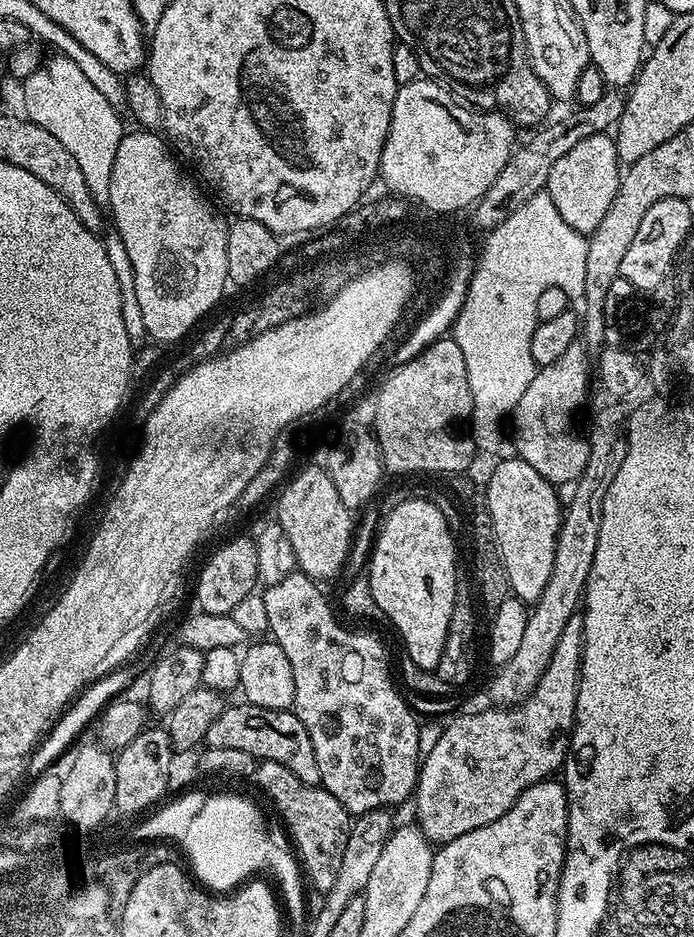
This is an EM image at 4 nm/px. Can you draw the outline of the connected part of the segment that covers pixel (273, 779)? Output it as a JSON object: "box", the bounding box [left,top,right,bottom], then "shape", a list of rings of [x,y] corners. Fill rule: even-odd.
{"box":[254,761,350,894],"shape":[[[259,761],[256,765],[254,784],[272,799],[277,814],[284,819],[284,824],[288,827],[288,836],[292,839],[291,847],[298,857],[307,883],[311,887],[313,884],[320,894],[326,894],[330,886],[334,886],[334,881],[338,879],[338,869],[342,867],[342,853],[346,851],[350,813],[344,809],[342,802],[338,802],[338,798],[334,798],[334,794],[330,794],[322,786],[302,782],[302,778],[286,770],[286,766],[282,766],[280,762]]]}

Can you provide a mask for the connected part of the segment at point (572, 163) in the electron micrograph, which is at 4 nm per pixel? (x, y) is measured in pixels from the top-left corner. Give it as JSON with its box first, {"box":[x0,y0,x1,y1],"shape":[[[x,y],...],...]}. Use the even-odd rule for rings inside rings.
{"box":[546,133,622,234],"shape":[[[598,133],[582,139],[568,154],[554,162],[546,191],[554,206],[558,206],[558,214],[562,214],[566,226],[590,234],[600,225],[602,218],[606,218],[606,212],[618,194],[621,175],[622,165],[616,157],[615,139]]]}

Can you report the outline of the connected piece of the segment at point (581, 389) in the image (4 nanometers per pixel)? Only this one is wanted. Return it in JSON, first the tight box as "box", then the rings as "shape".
{"box":[510,343,589,486],"shape":[[[583,343],[567,347],[555,362],[537,371],[534,382],[526,386],[526,394],[518,398],[510,413],[510,428],[519,459],[534,466],[534,470],[554,486],[571,485],[586,466],[588,441],[581,433],[580,436],[576,433],[572,415],[588,396],[588,356],[589,349]]]}

